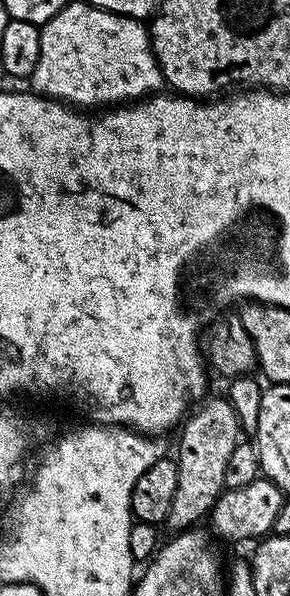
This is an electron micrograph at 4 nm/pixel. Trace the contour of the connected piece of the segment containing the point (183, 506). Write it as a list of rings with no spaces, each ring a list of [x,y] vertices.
[[[209,396],[201,400],[187,414],[183,422],[180,433],[180,446],[174,452],[174,460],[178,467],[178,487],[174,491],[174,500],[170,502],[170,511],[166,522],[167,528],[172,528],[173,534],[182,533],[185,529],[191,529],[201,524],[200,520],[207,518],[215,507],[216,501],[224,492],[224,480],[226,479],[226,462],[230,459],[230,454],[234,452],[234,447],[239,445],[242,440],[242,432],[239,423],[239,417],[234,411],[234,407],[228,401],[227,396],[220,397]]]

